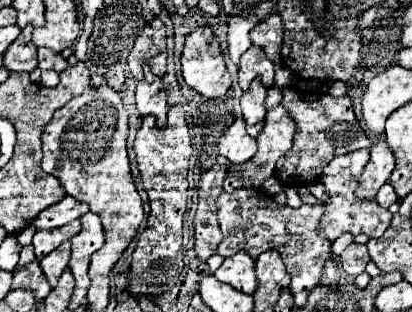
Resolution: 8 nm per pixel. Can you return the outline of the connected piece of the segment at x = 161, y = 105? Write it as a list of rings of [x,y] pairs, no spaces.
[[[144,68],[144,78],[136,86],[136,106],[142,116],[154,114],[160,122],[166,120],[168,102],[166,92],[162,86],[162,80],[150,72],[150,68]]]

